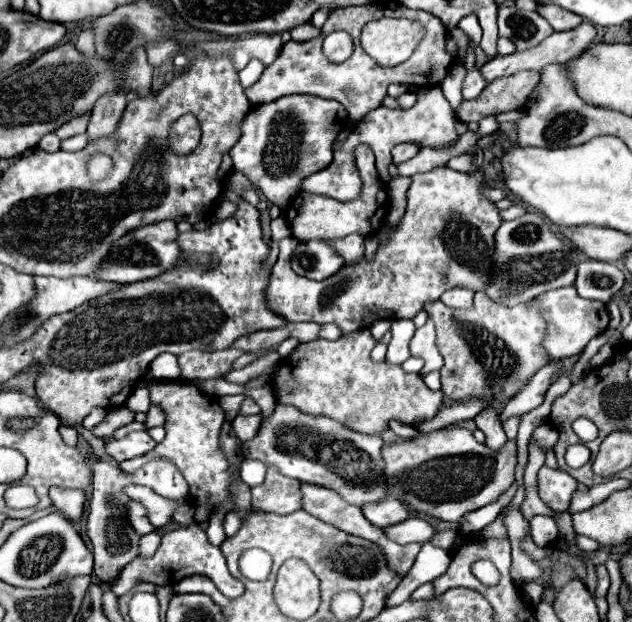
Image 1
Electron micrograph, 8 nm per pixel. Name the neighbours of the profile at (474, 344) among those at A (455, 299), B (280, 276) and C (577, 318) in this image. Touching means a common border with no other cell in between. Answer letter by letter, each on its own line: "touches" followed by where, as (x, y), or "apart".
A: touches (459, 307)
B: touches (430, 302)
C: touches (546, 328)

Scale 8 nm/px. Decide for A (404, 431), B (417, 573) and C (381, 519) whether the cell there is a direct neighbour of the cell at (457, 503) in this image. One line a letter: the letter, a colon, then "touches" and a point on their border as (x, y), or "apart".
A: touches (409, 438)
B: apart
C: touches (404, 503)

